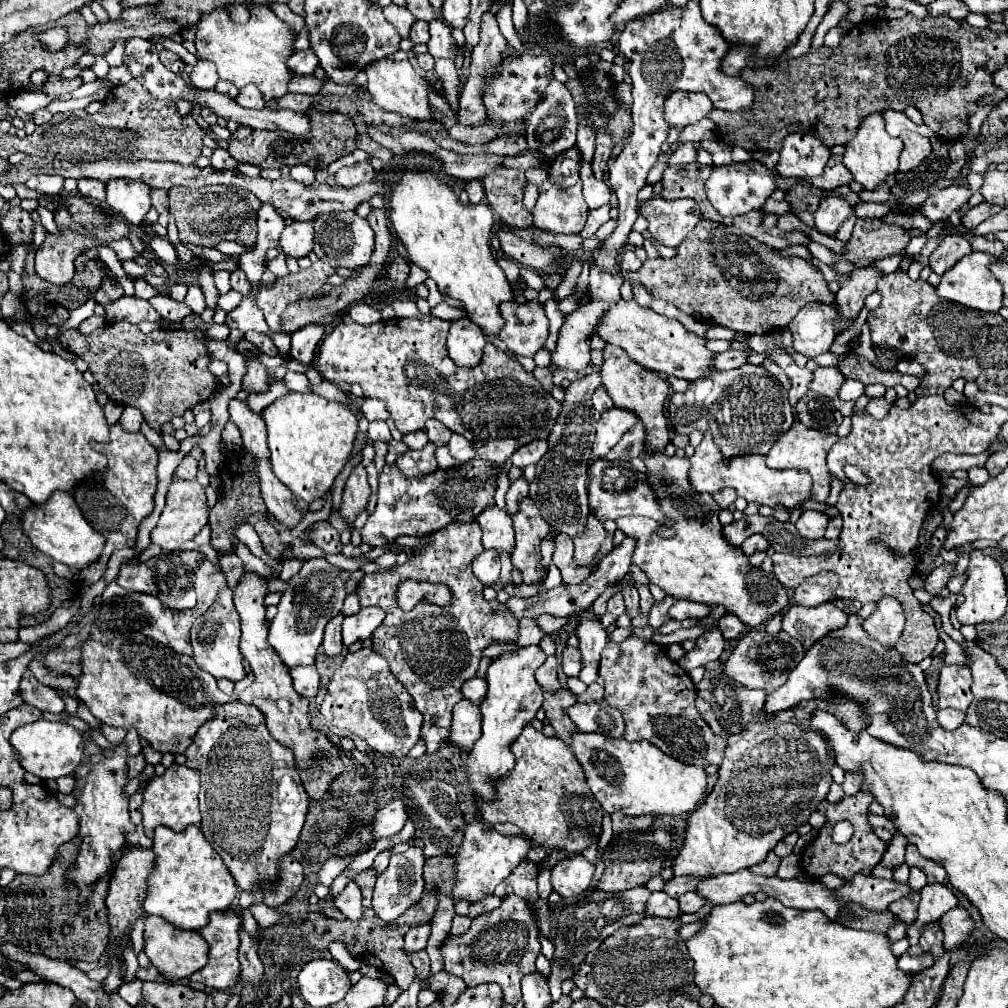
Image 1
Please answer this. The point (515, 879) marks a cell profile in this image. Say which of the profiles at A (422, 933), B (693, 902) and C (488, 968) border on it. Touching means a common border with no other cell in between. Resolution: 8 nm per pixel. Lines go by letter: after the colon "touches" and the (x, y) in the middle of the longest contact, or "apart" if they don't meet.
A: apart
B: apart
C: touches (519, 896)

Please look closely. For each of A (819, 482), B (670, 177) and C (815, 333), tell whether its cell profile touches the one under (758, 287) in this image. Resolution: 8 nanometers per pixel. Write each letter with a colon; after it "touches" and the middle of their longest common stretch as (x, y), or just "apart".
A: apart
B: touches (713, 220)
C: touches (810, 302)

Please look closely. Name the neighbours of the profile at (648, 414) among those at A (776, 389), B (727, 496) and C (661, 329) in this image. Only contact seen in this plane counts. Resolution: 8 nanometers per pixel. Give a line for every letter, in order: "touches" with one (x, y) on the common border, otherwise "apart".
A: touches (666, 414)
B: apart
C: touches (635, 361)

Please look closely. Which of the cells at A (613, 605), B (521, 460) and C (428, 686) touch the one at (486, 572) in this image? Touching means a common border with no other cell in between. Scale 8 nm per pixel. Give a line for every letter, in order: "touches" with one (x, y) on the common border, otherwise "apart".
A: apart
B: apart
C: touches (472, 568)

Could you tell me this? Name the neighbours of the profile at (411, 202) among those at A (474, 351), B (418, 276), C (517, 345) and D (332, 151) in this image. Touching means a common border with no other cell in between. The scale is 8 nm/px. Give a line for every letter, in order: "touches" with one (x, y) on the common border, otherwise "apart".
A: touches (479, 326)
B: touches (422, 269)
C: touches (501, 315)
D: apart

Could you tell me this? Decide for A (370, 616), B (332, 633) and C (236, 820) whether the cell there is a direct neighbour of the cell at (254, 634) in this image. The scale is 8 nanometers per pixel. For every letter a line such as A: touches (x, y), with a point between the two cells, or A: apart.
A: apart
B: apart
C: touches (279, 743)

